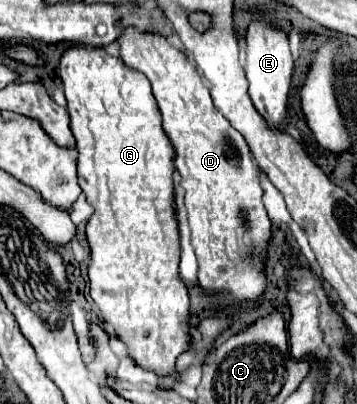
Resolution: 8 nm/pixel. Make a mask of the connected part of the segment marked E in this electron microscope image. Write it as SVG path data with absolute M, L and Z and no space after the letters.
M253 20L247 28L247 82L249 96L253 100L255 110L263 116L265 124L275 130L283 130L287 126L287 98L291 90L291 74L293 60L289 50L289 40L285 32L273 28L271 24L263 24L263 20Z

